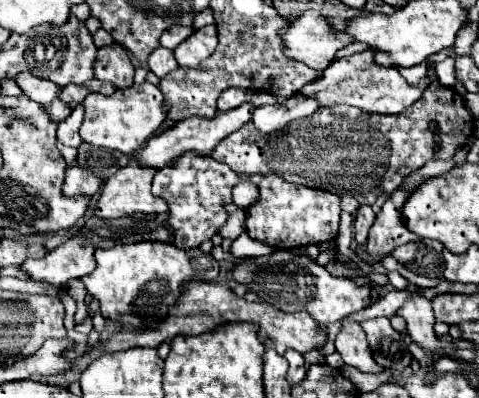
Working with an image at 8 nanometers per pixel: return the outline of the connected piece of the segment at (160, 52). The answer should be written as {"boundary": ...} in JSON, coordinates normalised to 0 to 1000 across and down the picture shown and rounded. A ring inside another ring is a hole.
{"boundary":[[[328,121],[311,146],[307,146],[307,166],[311,176],[328,191],[328,196],[340,196],[349,191],[357,176],[365,176],[374,161],[361,141],[361,126],[349,126],[349,121]]]}

